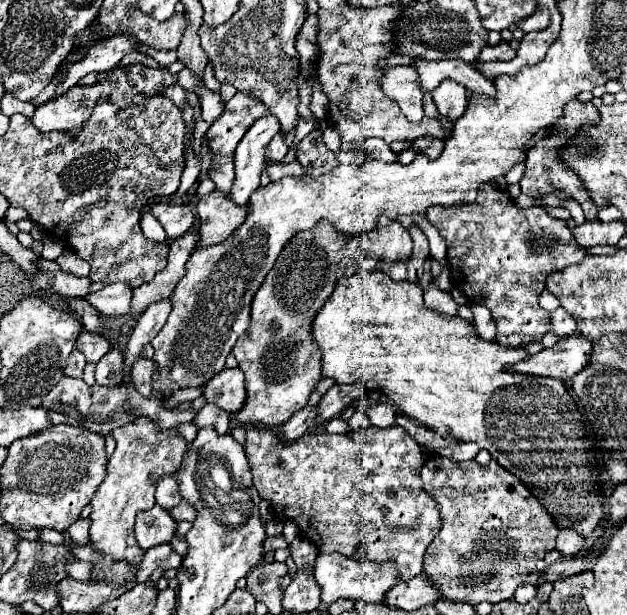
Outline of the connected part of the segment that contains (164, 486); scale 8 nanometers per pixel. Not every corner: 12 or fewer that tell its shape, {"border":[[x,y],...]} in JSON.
{"border":[[176,469],[156,483],[156,503],[166,511],[180,503]]}

